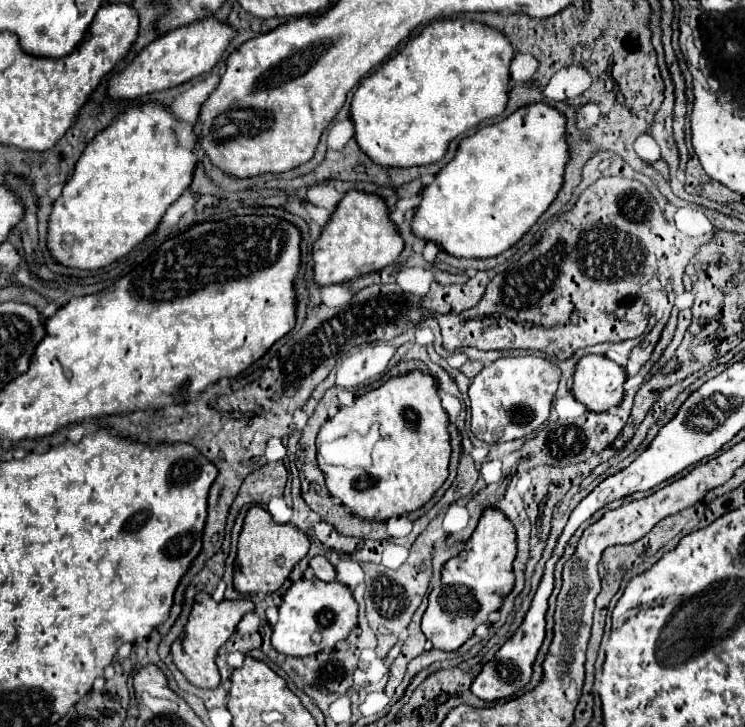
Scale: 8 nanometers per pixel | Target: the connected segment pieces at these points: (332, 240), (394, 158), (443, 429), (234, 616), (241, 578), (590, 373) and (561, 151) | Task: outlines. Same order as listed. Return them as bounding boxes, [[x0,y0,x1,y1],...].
[[314,190,404,286],[350,18,514,166],[318,370,450,522],[172,592,254,688],[234,506,310,594],[572,356,626,412],[412,104,570,258]]

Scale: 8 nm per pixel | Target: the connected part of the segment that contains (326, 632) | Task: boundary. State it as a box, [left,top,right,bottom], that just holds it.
[272,578,358,656]

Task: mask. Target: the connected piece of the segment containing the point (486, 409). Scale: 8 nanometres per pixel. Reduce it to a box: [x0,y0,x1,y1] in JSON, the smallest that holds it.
[468,354,562,444]

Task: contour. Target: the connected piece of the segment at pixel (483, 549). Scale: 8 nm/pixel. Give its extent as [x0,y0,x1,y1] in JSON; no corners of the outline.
[422,508,514,652]

